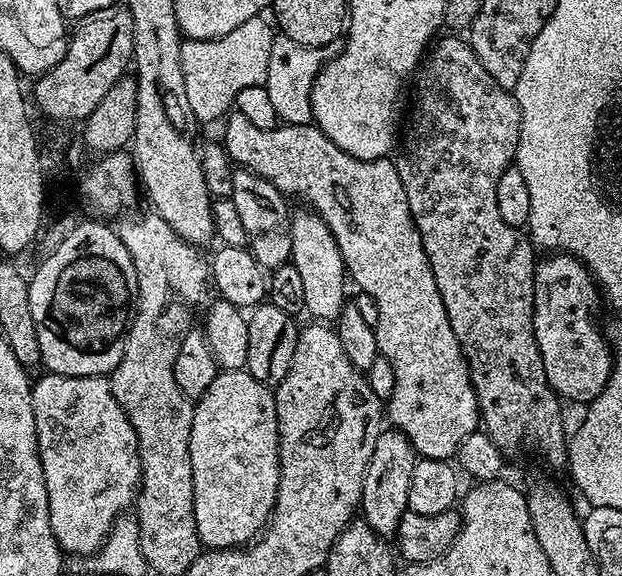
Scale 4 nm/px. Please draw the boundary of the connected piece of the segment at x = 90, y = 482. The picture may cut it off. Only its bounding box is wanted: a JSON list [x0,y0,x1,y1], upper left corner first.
[32,372,140,559]

